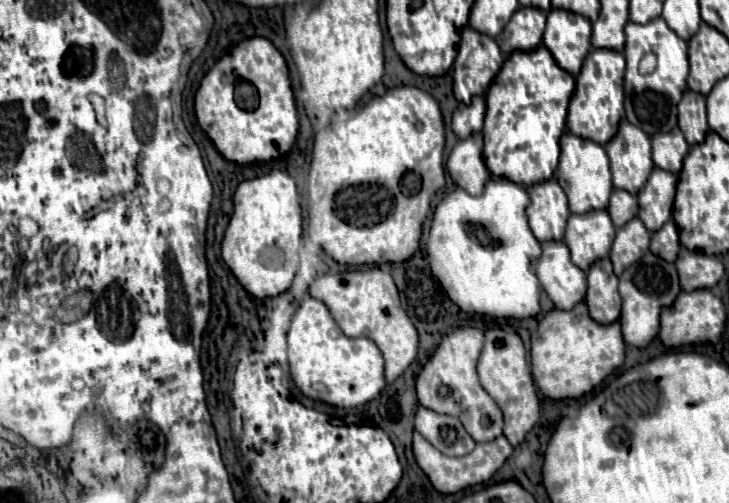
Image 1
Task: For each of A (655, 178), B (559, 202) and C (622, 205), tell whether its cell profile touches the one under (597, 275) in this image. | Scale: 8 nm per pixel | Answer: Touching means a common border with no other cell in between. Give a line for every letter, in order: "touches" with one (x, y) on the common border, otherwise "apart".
A: apart
B: apart
C: apart

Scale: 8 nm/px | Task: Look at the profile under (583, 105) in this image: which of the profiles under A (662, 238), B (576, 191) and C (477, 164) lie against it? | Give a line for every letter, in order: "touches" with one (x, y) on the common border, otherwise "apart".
A: apart
B: touches (584, 138)
C: apart

